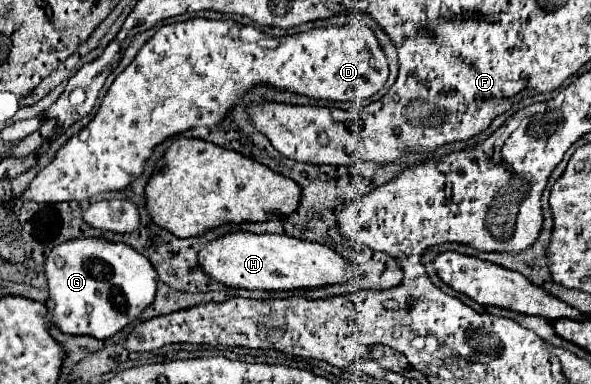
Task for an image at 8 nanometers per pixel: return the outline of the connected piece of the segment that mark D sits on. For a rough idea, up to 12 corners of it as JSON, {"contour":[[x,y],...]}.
{"contour":[[166,24],[22,200],[122,190],[160,142],[216,128],[262,84],[380,92],[362,24],[270,38]]}

